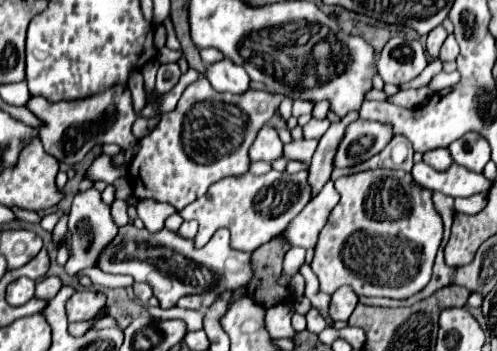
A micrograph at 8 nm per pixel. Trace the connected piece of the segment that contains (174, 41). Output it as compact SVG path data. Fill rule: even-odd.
M168 16L164 21L164 26L167 30L167 38L166 38L166 47L171 50L180 49L180 43L176 37L173 24L171 22L170 16Z

